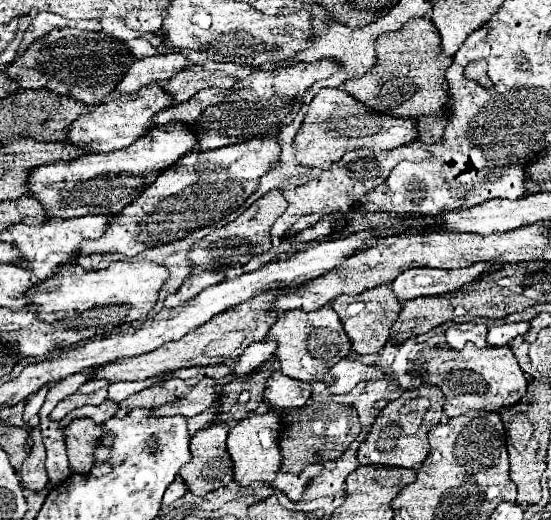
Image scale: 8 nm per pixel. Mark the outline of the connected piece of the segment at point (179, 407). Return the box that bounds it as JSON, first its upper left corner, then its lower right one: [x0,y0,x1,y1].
[151,377,223,417]

